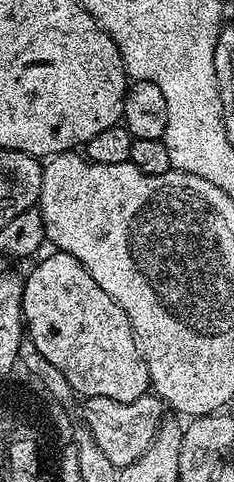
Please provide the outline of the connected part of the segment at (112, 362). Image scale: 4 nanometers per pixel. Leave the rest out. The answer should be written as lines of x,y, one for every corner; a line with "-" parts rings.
54,250
33,272
24,276
21,313
27,338
67,377
78,396
107,397
126,403
150,390
149,370
127,313
95,285
95,277
66,251

